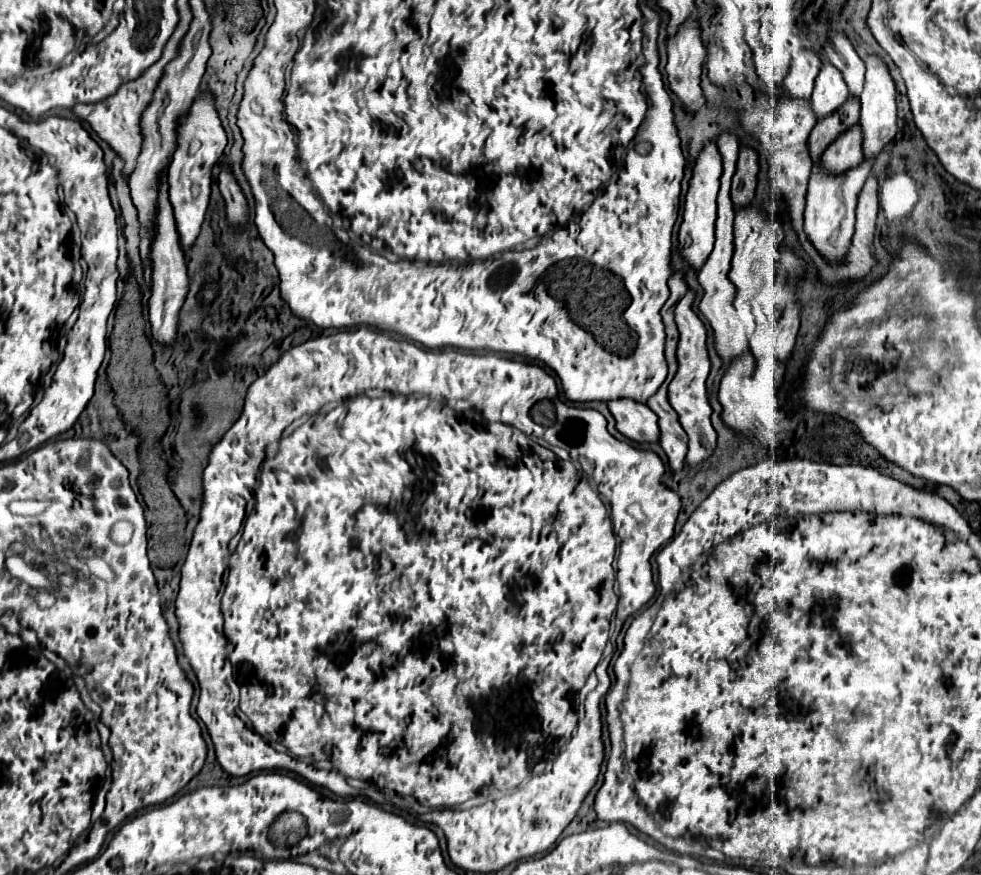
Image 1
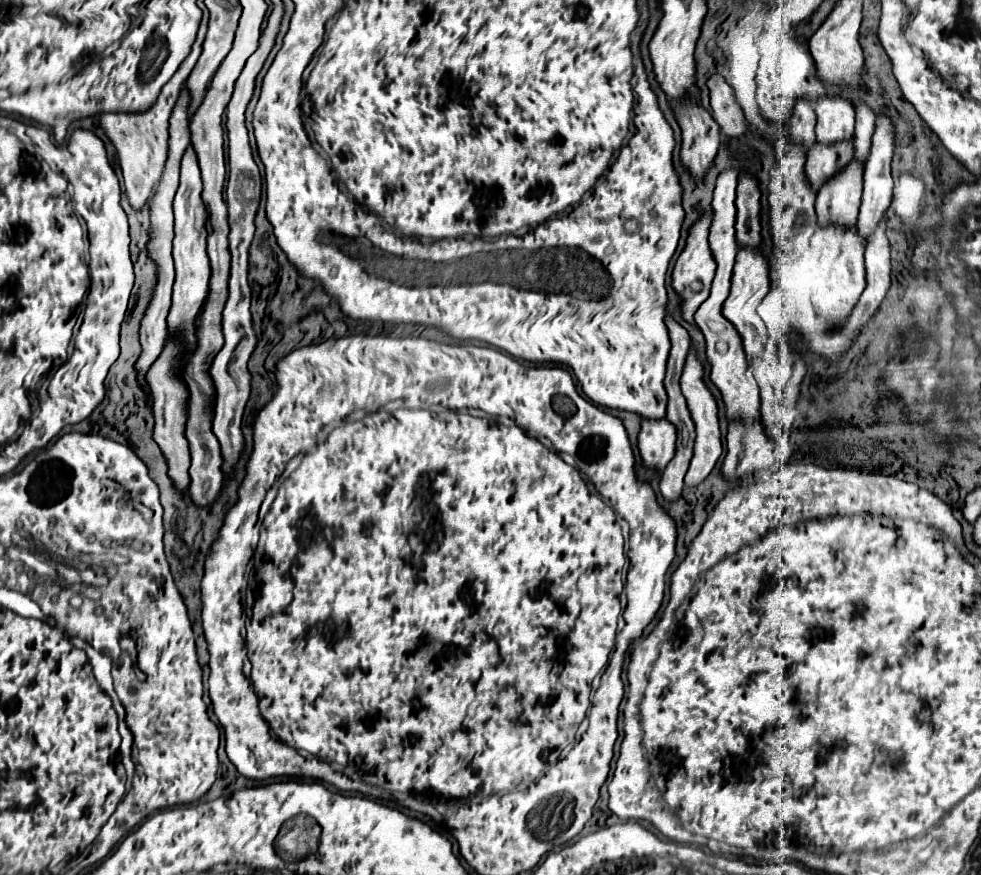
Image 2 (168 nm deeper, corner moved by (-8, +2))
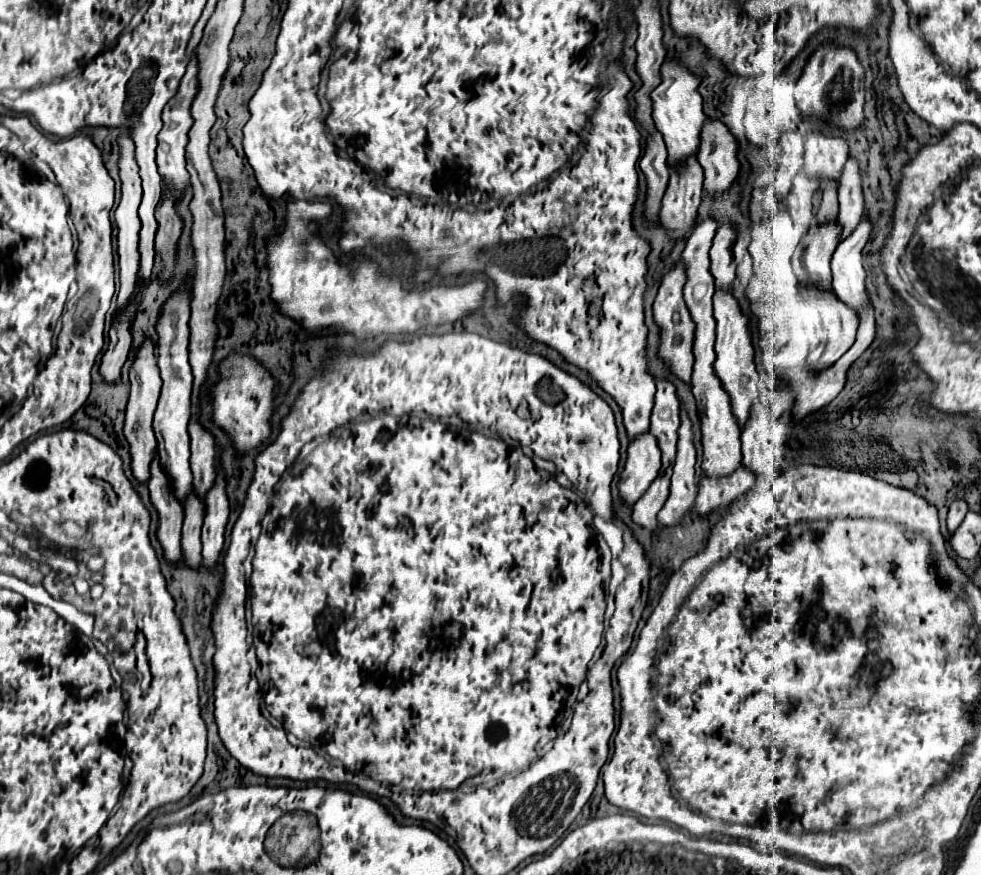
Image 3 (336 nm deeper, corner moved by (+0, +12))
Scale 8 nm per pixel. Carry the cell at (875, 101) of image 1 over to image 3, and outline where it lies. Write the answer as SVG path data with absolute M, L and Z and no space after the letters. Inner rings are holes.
M864 214L858 228L844 242L838 244L830 264L832 288L838 294L840 302L852 308L856 316L860 316L860 312L868 308L868 294L864 288L866 272L862 266L862 248L870 238L870 230L872 224Z

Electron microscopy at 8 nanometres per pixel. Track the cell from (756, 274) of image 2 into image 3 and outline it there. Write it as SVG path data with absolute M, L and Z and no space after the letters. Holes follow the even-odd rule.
M716 292L714 294L714 320L716 320L716 362L714 372L720 378L724 390L732 398L732 414L740 422L740 428L746 426L750 418L750 408L758 398L758 372L754 368L754 348L748 332L748 318L740 312L740 306L732 292Z

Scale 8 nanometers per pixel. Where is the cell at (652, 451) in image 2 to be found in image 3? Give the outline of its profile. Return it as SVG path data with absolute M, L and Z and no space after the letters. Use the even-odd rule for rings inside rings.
M642 434L642 438L630 442L628 460L618 480L618 494L622 504L634 506L644 494L644 490L648 490L652 480L656 480L658 472L660 472L658 442L652 434Z

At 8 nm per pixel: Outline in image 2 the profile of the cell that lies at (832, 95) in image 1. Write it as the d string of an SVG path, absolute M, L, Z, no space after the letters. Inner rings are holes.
M824 96L814 104L818 124L816 140L822 144L840 142L854 134L854 106L844 96Z

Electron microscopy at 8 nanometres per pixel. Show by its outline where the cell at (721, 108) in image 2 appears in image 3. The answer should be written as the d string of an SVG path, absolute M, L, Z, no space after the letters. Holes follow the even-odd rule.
M706 120L702 146L698 152L698 160L704 170L706 196L716 198L732 186L740 170L736 152L738 152L738 142L730 134L728 126L724 126L718 120Z

